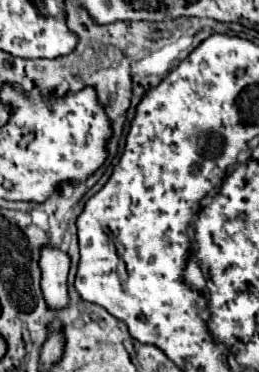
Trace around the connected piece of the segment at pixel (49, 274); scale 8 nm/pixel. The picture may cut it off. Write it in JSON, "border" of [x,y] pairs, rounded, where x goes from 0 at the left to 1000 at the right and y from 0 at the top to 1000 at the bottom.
{"border":[[[174,664],[158,669],[158,777],[189,831],[236,836],[266,815],[266,777],[259,777],[259,734],[266,734],[266,685],[236,669]]]}

